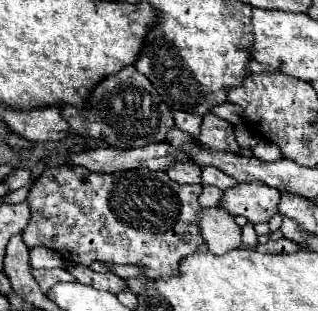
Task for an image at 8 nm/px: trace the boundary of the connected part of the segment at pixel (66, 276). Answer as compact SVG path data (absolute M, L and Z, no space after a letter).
M32 269L32 275L40 289L46 293L50 287L56 283L66 283L66 281L76 281L66 269Z

